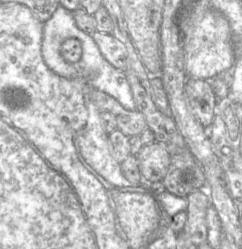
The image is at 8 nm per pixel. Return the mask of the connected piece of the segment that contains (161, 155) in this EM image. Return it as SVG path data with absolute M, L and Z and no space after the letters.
M160 142L144 145L136 155L140 173L145 182L162 181L171 162L171 154Z

